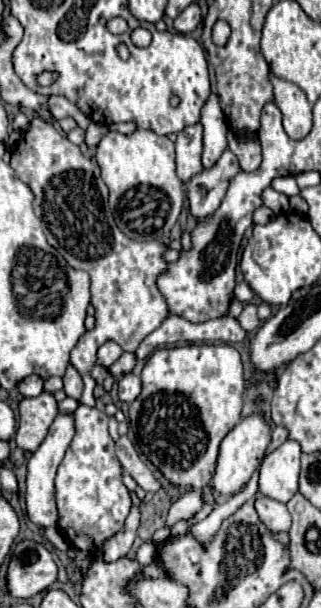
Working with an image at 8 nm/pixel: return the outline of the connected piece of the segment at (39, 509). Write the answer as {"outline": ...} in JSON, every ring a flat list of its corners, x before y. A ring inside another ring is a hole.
{"outline":[[58,414,56,420,50,426,48,436,44,438,44,442,40,444,40,448,36,452,32,452,28,456,28,476,26,476,26,512,28,518,40,526,40,528,48,528,48,526,56,526,58,520,58,512,56,512,56,502,54,502,54,476,56,476,56,468,64,458,64,452,68,448,68,444,72,442,74,436,74,422,70,414]]}

